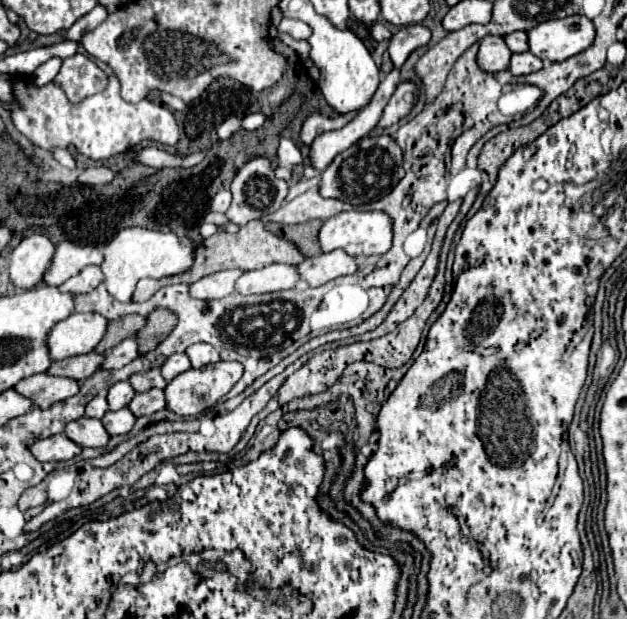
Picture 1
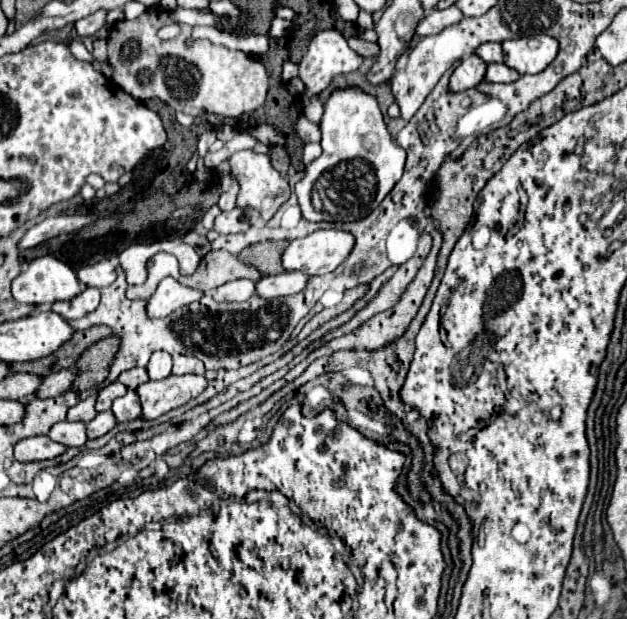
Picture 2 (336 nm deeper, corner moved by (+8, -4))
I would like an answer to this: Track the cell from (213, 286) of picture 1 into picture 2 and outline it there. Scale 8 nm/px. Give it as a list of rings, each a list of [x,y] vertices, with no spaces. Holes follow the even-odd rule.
[[[164,278],[160,282],[158,290],[154,292],[154,296],[148,300],[146,314],[148,314],[148,318],[162,318],[162,316],[168,316],[174,310],[178,310],[186,304],[192,304],[200,298],[202,298],[200,290],[182,286],[174,278]]]

